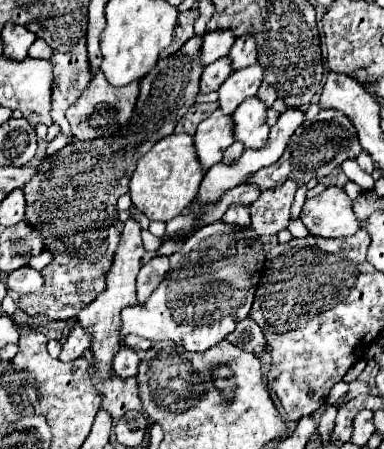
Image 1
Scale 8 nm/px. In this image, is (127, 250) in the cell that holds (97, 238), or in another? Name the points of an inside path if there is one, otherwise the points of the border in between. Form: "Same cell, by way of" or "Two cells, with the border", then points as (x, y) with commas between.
Two cells, with the border (76, 316), (82, 307), (94, 301), (106, 288), (106, 273), (108, 273), (112, 266), (114, 253), (121, 239), (123, 224)

